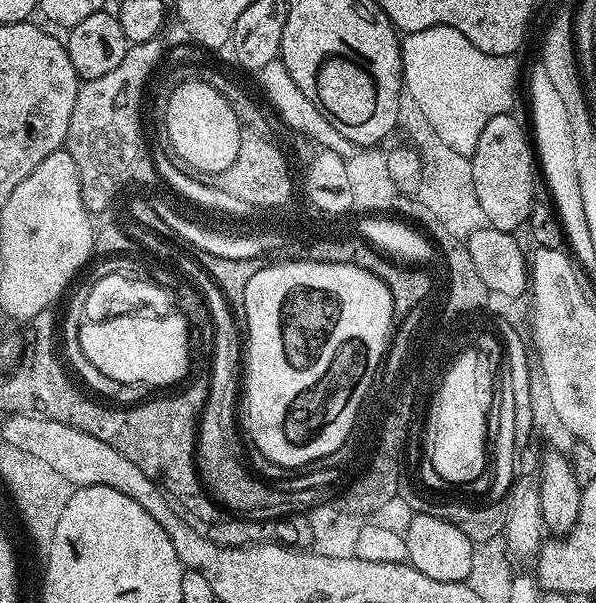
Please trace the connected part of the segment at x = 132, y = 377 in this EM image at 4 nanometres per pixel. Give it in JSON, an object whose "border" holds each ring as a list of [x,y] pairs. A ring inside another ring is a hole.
{"border":[[[178,312],[144,318],[127,314],[100,322],[84,321],[79,326],[81,352],[89,356],[89,364],[122,385],[140,382],[148,388],[155,388],[171,386],[183,377],[186,379],[189,374],[187,361],[191,358],[187,342],[189,343],[189,325],[186,318]]]}

